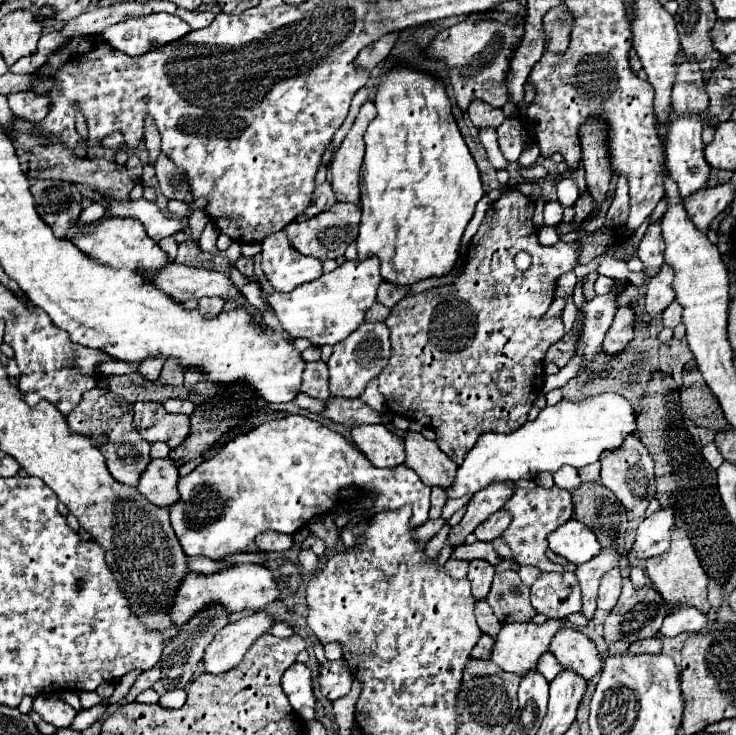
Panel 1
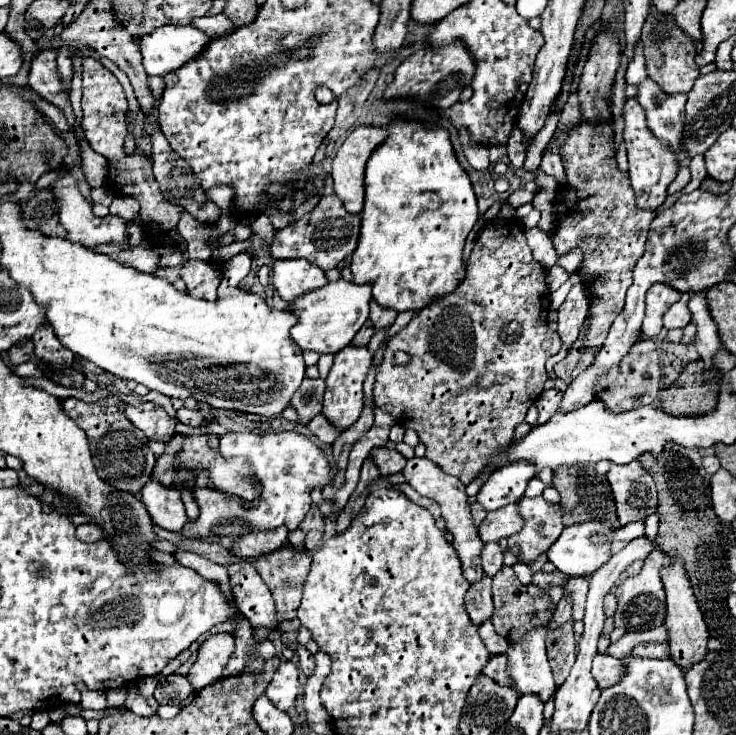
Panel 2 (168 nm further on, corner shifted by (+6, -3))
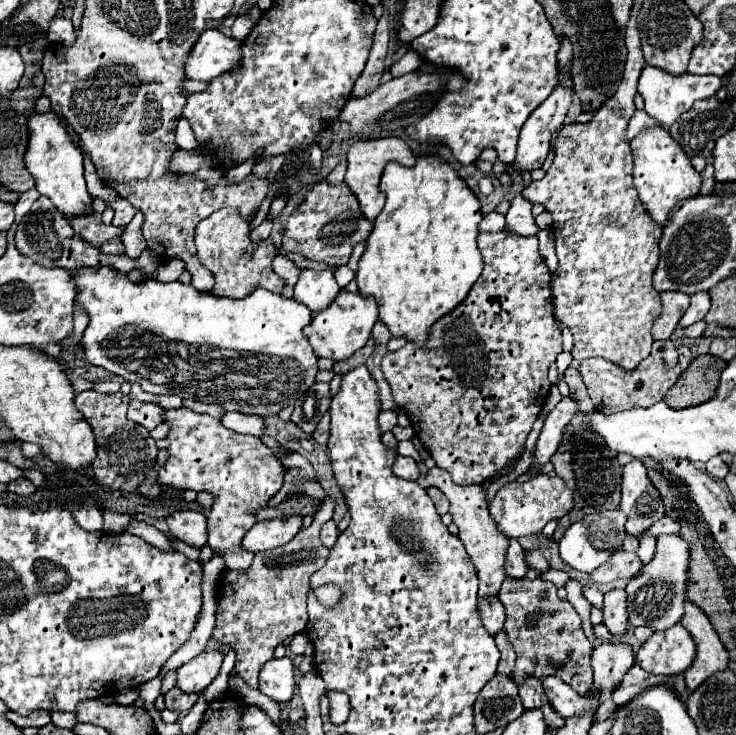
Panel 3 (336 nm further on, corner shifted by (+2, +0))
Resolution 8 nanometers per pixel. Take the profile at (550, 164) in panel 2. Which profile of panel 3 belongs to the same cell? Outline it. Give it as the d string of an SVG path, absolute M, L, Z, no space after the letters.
M558 71L558 83L556 87L552 89L552 93L548 95L546 101L542 101L532 113L530 117L526 119L522 131L520 131L520 141L518 141L518 153L516 153L516 161L514 165L520 167L520 169L526 169L526 171L532 171L536 167L542 167L544 159L548 157L550 153L550 141L552 141L552 135L564 125L564 117L570 109L570 103L572 103L572 97L574 97L574 87L572 87L572 73L570 71Z

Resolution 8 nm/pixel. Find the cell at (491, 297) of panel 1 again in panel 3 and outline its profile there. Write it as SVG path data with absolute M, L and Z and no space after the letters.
M508 231L482 233L482 235L478 235L478 249L484 257L484 271L478 277L478 281L472 285L470 295L456 309L442 315L430 327L430 333L428 333L424 345L410 341L402 349L398 349L394 353L386 353L382 359L382 373L384 373L384 379L390 383L394 403L408 415L412 427L416 429L416 435L420 437L420 441L424 443L426 451L436 461L436 465L440 469L448 471L450 477L454 479L454 483L458 483L458 485L484 483L488 477L492 477L502 467L506 467L514 457L518 457L518 453L522 451L526 437L528 437L528 433L530 433L530 429L532 429L532 425L534 425L534 421L546 401L546 395L550 391L548 367L556 361L558 353L562 353L562 335L554 323L554 307L552 307L552 295L550 295L550 277L552 275L550 275L546 261L538 253L538 237L520 237L520 235L512 235Z

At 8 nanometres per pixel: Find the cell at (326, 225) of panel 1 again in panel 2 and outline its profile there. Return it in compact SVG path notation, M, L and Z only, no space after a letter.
M332 194L322 198L312 212L304 214L294 224L276 232L272 242L272 256L282 260L304 258L322 270L330 270L336 268L348 254L356 250L358 236L360 236L360 216L350 214L344 208L342 200L336 194Z

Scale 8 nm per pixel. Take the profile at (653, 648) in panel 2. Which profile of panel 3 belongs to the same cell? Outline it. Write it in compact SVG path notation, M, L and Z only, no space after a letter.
M680 623L666 631L652 633L652 637L636 653L636 663L652 675L682 673L690 667L692 659L694 641Z

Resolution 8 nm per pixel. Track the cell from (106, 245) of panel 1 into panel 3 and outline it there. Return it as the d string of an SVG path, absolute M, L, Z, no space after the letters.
M34 113L28 119L28 129L30 129L30 143L24 159L26 159L28 171L36 179L36 189L40 191L40 195L46 195L48 199L52 199L56 209L66 215L72 215L72 217L92 215L92 197L84 181L82 153L72 143L72 139L68 137L58 117L54 113L44 113L44 115Z

